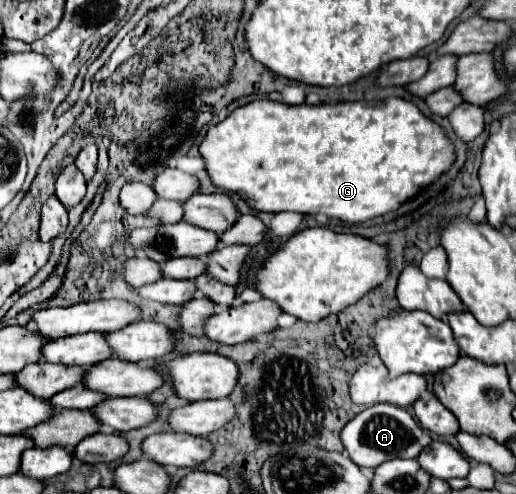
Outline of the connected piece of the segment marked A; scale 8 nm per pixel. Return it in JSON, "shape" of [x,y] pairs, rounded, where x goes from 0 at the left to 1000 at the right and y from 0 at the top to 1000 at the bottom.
{"shape":[[[725,818],[702,830],[663,870],[663,899],[674,923],[694,943],[709,947],[729,947],[760,927],[806,927],[833,895],[837,895],[833,879],[818,862],[810,862],[798,838],[760,818]]]}

